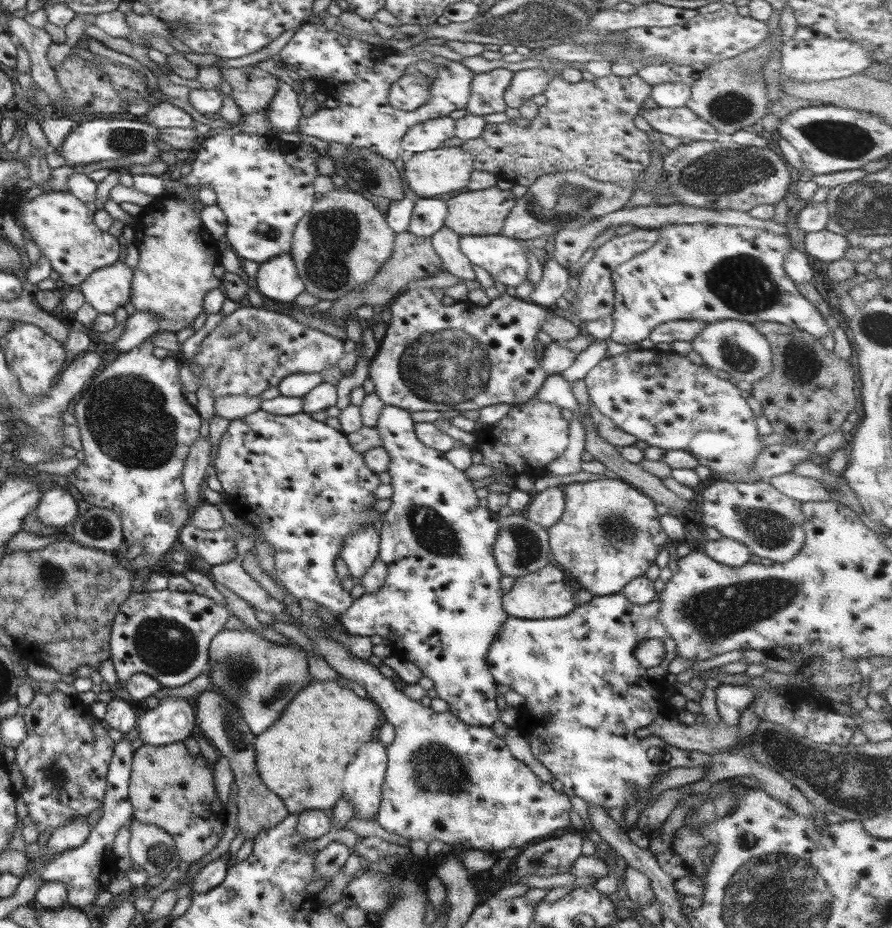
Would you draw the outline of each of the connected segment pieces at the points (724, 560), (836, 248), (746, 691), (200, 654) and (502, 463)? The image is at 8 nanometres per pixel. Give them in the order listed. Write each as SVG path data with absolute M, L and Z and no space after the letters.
M725 537L712 541L705 538L704 542L700 543L700 550L718 563L730 567L744 565L750 556L745 545Z
M823 229L805 234L803 250L807 256L815 260L831 263L843 259L848 247L843 236Z
M719 685L715 691L715 706L720 721L728 726L738 724L742 711L753 701L754 692L747 686Z
M136 589L120 604L110 632L110 662L117 679L123 685L133 674L142 673L164 687L182 687L207 670L210 640L229 619L224 606L195 592L171 592L170 590L143 591Z
M531 397L527 402L511 406L503 418L476 431L474 451L483 457L482 463L493 470L493 476L515 478L531 470L541 470L560 456L567 447L570 422L563 419L556 404Z

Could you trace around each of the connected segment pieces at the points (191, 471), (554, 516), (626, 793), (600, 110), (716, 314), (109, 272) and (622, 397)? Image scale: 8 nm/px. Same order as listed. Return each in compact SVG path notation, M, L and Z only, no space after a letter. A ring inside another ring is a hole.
M199 436L188 451L187 459L181 473L181 482L185 488L185 502L189 506L189 512L193 512L199 503L199 484L203 482L205 476L205 468L211 464L209 461L209 438Z
M553 486L537 494L532 493L531 502L523 514L527 520L547 530L559 520L563 514L563 509L563 491L559 489L559 486Z
M620 592L607 596L593 596L589 601L581 605L577 604L569 614L559 616L559 618L525 620L507 617L507 619L503 621L503 624L501 624L501 627L499 627L497 637L493 639L493 642L491 642L489 646L485 656L485 667L487 667L487 671L491 674L493 681L496 685L509 687L510 690L521 695L525 700L519 707L520 716L513 728L525 738L531 754L552 774L552 779L556 781L555 785L558 790L569 798L580 798L581 800L585 800L586 804L601 806L601 808L605 808L606 811L609 810L609 808L623 808L625 811L627 808L631 808L633 804L637 804L637 802L639 802L639 804L645 804L650 785L653 785L661 774L665 774L665 772L671 770L671 768L693 768L693 766L695 766L695 768L703 768L705 774L709 771L709 764L711 764L710 755L695 751L674 749L672 746L663 742L659 737L643 733L644 728L650 723L653 723L658 717L673 718L673 715L676 714L676 710L668 705L668 701L670 697L675 694L675 690L666 682L668 665L677 655L675 641L667 635L667 629L655 619L657 610L659 610L659 599L657 598L651 600L651 602L647 602L647 604L641 604L641 606L639 606L639 604L633 604L633 602L627 600ZM650 638L661 640L664 658L658 666L643 668L634 658L634 650L641 641ZM651 746L657 746L657 748L662 748L665 752L669 752L669 754L671 754L671 760L667 763L656 764L647 759L645 751L647 748L651 748Z
M632 72L623 77L609 73L594 77L594 80L580 79L576 83L566 82L559 73L553 74L541 92L545 96L545 104L541 104L537 115L529 120L528 127L522 129L510 122L485 123L481 134L477 138L463 141L460 148L473 156L472 170L491 174L511 185L527 188L541 176L575 170L599 183L615 184L630 190L632 182L650 164L648 143L651 140L633 125L633 118L639 113L643 100L650 96L650 92L651 85Z
M705 222L705 224L665 224L656 230L658 231L658 238L648 250L618 264L617 267L613 269L613 273L611 273L614 302L612 305L612 314L610 315L613 325L610 339L613 340L613 342L619 342L619 344L625 345L639 343L641 340L645 340L657 325L679 320L697 320L702 321L705 324L712 324L713 322L721 320L737 320L746 324L777 322L777 324L791 326L791 328L797 328L797 330L806 332L807 334L814 336L817 340L820 340L821 337L827 335L828 332L832 332L831 328L825 324L825 318L821 317L821 314L819 314L819 312L813 307L813 304L810 304L808 300L805 300L805 298L797 292L794 282L783 270L783 258L785 258L789 252L792 252L789 238L748 226L727 226L715 223L707 224L707 222Z
M120 259L93 270L76 288L93 310L98 314L109 315L130 301L132 276L132 268Z
M653 347L606 356L586 372L583 382L593 406L623 432L642 440L649 447L689 452L697 464L709 468L721 480L731 482L735 478L747 476L762 452L755 429L755 417L740 396L740 390L729 383L725 376L715 373L705 364L691 363L684 355Z

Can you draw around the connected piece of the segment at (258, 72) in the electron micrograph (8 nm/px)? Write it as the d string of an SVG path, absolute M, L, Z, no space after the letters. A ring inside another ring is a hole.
M255 65L240 68L219 67L221 78L231 86L231 98L241 115L264 111L278 88L277 77Z

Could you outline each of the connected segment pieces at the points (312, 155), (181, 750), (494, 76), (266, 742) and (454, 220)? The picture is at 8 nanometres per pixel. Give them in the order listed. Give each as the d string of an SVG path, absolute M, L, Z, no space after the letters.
M270 134L214 135L201 140L191 172L180 178L179 182L187 187L213 189L217 197L215 206L226 219L224 241L228 248L241 260L261 263L288 254L297 222L310 212L316 202L312 181L318 176L315 160L319 156L317 149L307 143L272 138Z
M181 741L161 746L143 744L134 751L132 756L128 781L128 802L132 806L133 820L141 824L157 825L173 839L179 854L177 870L180 873L184 873L191 862L207 854L219 842L223 834L225 804L217 801L211 767L211 764L201 754L191 756Z
M494 68L487 72L474 74L469 100L464 108L466 112L477 114L477 116L504 112L506 104L503 94L505 88L509 86L512 73L511 70L504 68Z
M312 680L283 710L277 722L254 735L255 771L283 802L289 815L306 810L329 812L343 793L343 774L361 744L377 731L376 703L356 696L337 681Z
M496 186L445 196L444 204L447 208L447 215L444 228L453 232L457 237L500 235L505 218L509 215L516 200L510 190L499 190Z

